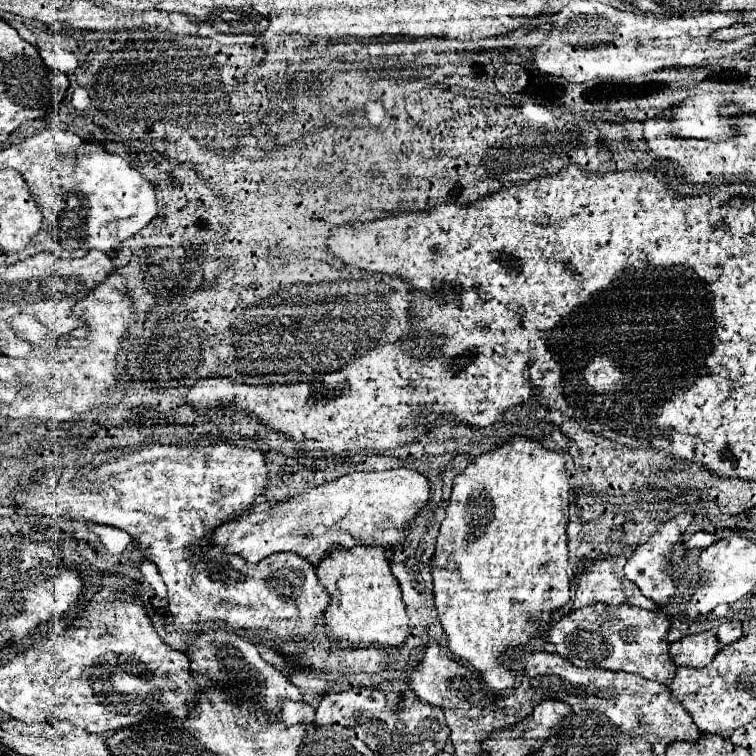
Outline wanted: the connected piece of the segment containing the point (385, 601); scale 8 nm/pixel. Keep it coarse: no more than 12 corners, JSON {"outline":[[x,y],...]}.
{"outline":[[383,547],[335,549],[317,575],[331,639],[409,635]]}

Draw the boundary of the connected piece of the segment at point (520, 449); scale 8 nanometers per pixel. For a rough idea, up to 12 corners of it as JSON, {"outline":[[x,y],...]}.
{"outline":[[525,435],[453,481],[433,555],[493,691],[569,601],[565,457]]}

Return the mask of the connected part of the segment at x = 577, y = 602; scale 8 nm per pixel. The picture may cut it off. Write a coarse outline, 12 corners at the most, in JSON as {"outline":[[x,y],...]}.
{"outline":[[623,555],[593,561],[571,612],[595,603],[657,609],[623,575]]}

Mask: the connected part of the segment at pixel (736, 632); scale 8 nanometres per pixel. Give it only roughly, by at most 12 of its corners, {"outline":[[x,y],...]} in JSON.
{"outline":[[725,623],[717,631],[721,645],[741,639],[741,623]]}

